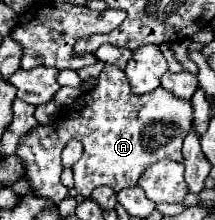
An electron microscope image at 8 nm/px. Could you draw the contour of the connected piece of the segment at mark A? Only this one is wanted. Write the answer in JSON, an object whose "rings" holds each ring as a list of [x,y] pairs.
{"rings":[[[105,65],[99,75],[99,85],[81,97],[81,103],[73,107],[73,113],[61,121],[35,127],[19,145],[17,155],[23,161],[35,195],[47,197],[59,203],[68,196],[68,188],[61,182],[63,165],[61,154],[69,141],[76,139],[83,143],[83,157],[73,165],[75,189],[79,195],[89,197],[99,185],[109,185],[115,191],[135,187],[149,163],[171,159],[183,161],[181,145],[193,123],[193,107],[189,101],[177,99],[163,87],[157,87],[145,95],[133,95],[127,75]]]}

